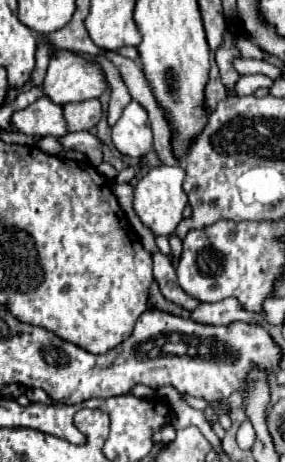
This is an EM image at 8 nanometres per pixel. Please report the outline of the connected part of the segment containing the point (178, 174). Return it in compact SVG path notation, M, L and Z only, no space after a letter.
M159 165L159 167L153 167L135 187L133 211L137 213L141 223L147 229L151 229L151 233L155 237L159 237L159 235L169 237L175 231L175 227L179 225L179 221L181 221L183 207L187 205L185 193L183 193L183 179L185 179L185 171L181 167Z

